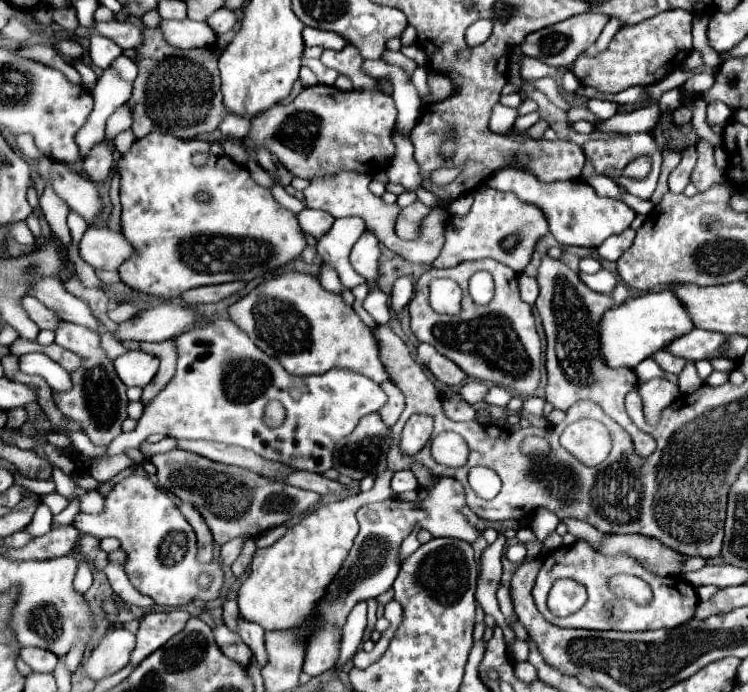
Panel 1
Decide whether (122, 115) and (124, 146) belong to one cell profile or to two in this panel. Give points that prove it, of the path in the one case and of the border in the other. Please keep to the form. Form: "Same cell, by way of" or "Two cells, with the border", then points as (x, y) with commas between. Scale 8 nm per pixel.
Two cells, with the border (111, 143), (114, 141), (114, 138), (118, 136), (118, 134), (121, 134), (125, 131), (131, 131)

